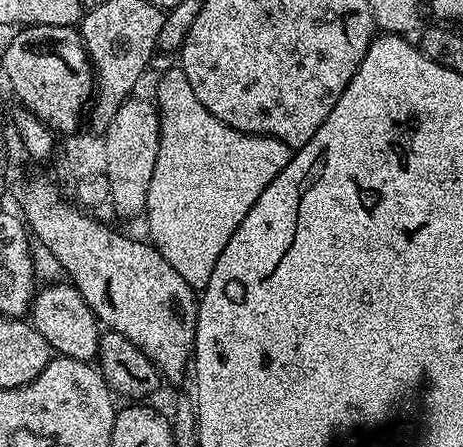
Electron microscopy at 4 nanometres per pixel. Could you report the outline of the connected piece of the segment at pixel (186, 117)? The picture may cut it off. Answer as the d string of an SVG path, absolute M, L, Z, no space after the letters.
M180 67L168 70L159 79L156 108L162 134L152 183L148 183L144 222L150 228L154 248L172 263L184 283L201 291L212 267L216 267L216 259L220 259L220 251L228 247L228 239L244 223L252 203L288 167L292 150L275 137L241 133L220 123L196 99L196 91Z

